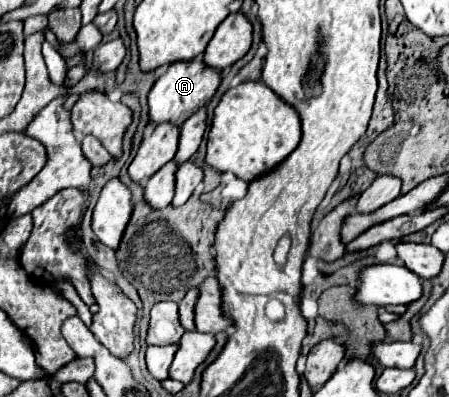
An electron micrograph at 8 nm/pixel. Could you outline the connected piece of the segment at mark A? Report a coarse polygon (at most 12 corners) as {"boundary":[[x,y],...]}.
{"boundary":[[171,64],[149,92],[149,124],[181,126],[213,98],[219,72]]}

